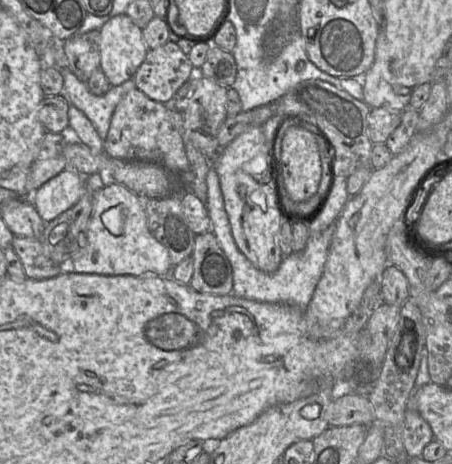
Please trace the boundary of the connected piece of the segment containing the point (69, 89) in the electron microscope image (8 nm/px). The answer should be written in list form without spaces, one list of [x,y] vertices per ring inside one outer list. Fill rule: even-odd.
[[[57,68],[64,78],[64,95],[69,103],[78,108],[93,124],[100,138],[108,134],[113,112],[122,98],[136,87],[134,79],[111,88],[103,95],[92,94],[86,82],[80,81],[73,73]]]

